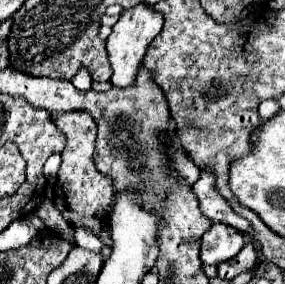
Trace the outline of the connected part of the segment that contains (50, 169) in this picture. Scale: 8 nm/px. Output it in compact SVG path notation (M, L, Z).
M54 154L54 156L50 156L50 158L46 160L46 164L44 164L44 174L46 174L46 178L56 178L56 172L58 172L58 168L60 168L60 162L62 162L60 154Z

